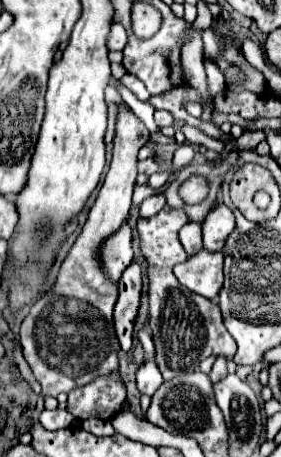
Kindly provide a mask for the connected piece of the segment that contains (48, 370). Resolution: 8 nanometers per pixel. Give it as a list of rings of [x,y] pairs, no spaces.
[[[119,105],[111,167],[105,175],[95,205],[89,211],[87,223],[75,239],[69,255],[61,263],[55,285],[31,305],[21,323],[19,341],[23,355],[41,383],[43,395],[57,397],[59,393],[69,393],[75,387],[91,383],[95,377],[119,373],[117,353],[121,347],[113,327],[113,307],[119,287],[103,271],[99,247],[129,217],[131,195],[137,179],[137,153],[147,141],[149,131],[143,121],[127,105]]]

